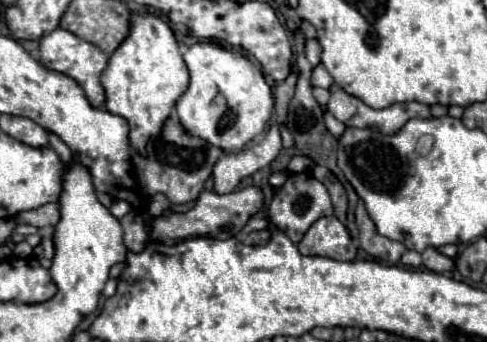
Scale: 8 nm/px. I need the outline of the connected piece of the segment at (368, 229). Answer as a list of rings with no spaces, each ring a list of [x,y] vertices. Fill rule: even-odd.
[[[358,201],[358,205],[356,205],[356,225],[360,231],[360,247],[366,253],[370,253],[374,259],[380,259],[388,265],[396,265],[400,261],[402,253],[406,251],[406,246],[376,233],[374,223],[370,221],[362,201]]]

